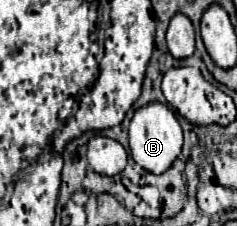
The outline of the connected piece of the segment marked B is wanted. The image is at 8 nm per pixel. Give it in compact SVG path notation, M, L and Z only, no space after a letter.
M148 102L140 106L130 120L130 152L136 164L142 168L160 174L172 166L182 148L182 128L176 114L162 102Z

